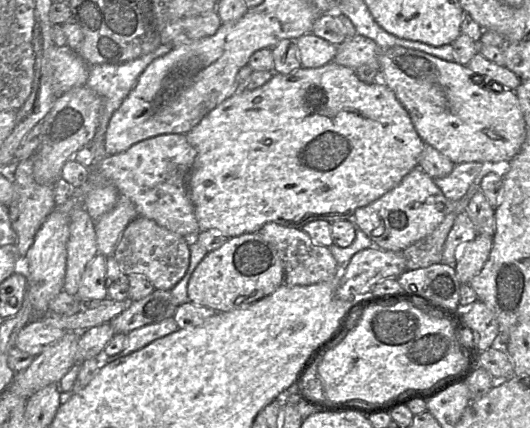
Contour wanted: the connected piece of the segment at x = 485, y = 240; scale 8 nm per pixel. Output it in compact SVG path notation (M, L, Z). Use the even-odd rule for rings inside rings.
M478 234L457 251L454 268L461 284L469 283L472 278L480 273L489 258L492 245L493 236Z

